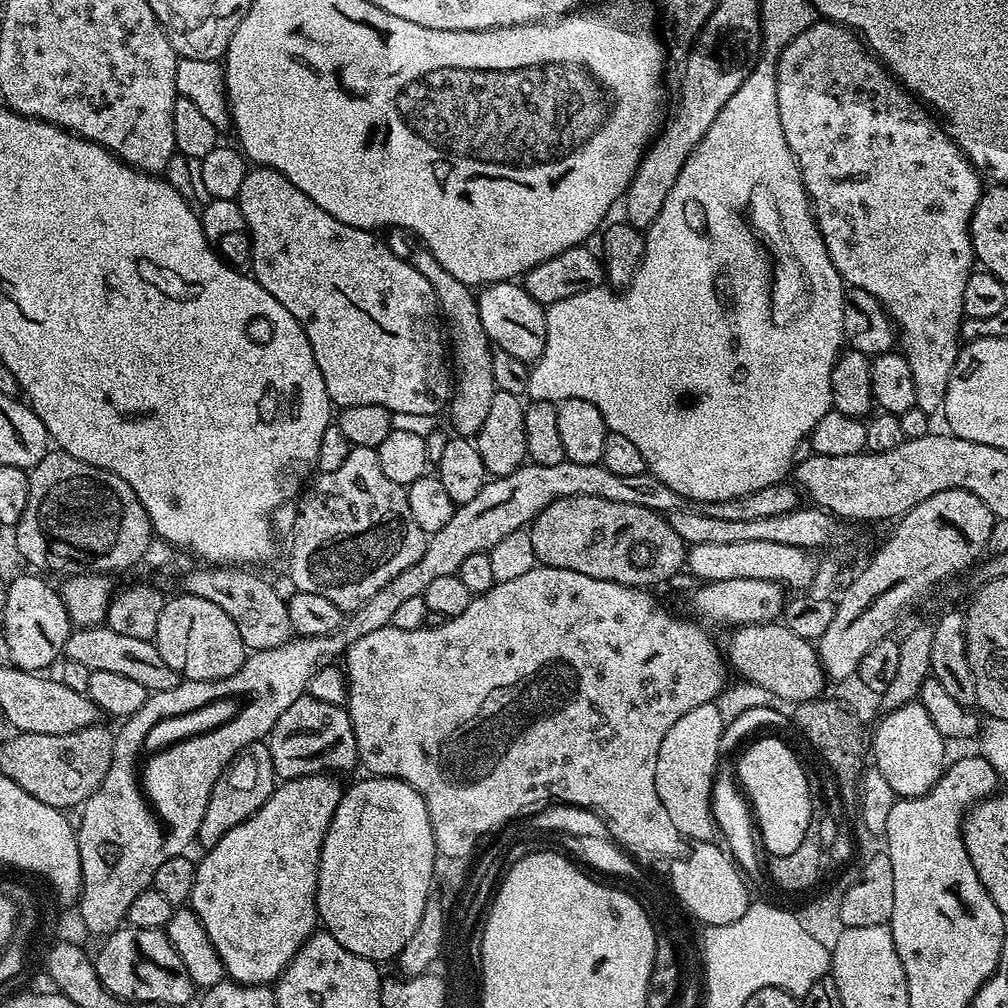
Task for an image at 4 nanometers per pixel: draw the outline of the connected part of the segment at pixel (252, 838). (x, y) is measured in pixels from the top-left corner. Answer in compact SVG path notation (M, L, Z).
M321 774L318 776L303 776L277 783L275 790L270 794L270 798L250 819L243 820L238 826L234 826L214 847L207 849L203 853L204 857L199 857L196 866L196 877L194 878L194 890L190 907L195 912L196 917L202 922L210 942L214 942L214 950L218 958L224 964L227 979L235 980L238 984L262 984L271 985L279 980L280 975L286 970L286 966L298 954L298 950L308 941L308 937L318 928L318 917L316 915L316 883L318 882L318 866L320 865L320 855L322 854L322 842L326 838L326 830L338 810L338 802L342 795L342 787L335 775Z

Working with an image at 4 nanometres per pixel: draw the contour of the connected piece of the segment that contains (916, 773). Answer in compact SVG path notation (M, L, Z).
M918 702L898 706L898 710L883 713L879 717L880 725L876 728L876 733L870 736L870 760L871 763L890 782L890 790L896 792L897 797L907 798L909 796L921 796L926 794L938 782L938 778L944 775L946 759L944 760L944 747L946 741L942 734L938 734L938 726L930 722L930 714Z

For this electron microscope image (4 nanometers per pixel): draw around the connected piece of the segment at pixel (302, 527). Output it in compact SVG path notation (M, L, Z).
M354 447L350 450L350 454L346 454L346 462L342 462L342 466L338 466L338 470L320 472L303 489L302 495L296 504L294 530L290 534L290 540L292 540L292 549L288 552L288 572L292 575L293 585L291 587L297 592L322 594L322 598L330 598L330 602L334 602L334 606L338 606L341 612L345 614L355 612L358 606L362 606L362 602L366 602L366 598L371 598L377 590L382 590L382 586L386 586L386 582L390 582L390 578L398 578L398 574L402 574L402 570L414 566L414 562L418 562L418 558L422 558L422 550L426 550L428 545L428 536L420 529L418 522L414 522L414 514L410 514L407 487L392 481L382 471L382 466L378 462L378 454L374 448Z

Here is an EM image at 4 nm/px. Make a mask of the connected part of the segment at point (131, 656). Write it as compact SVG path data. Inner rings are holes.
M106 626L77 627L69 632L62 656L64 660L73 660L81 666L86 666L91 672L107 670L114 674L122 674L125 678L139 682L150 694L170 690L182 679L178 673L170 670L170 666L166 666L166 662L162 662L162 654L158 654L152 640L129 638L128 635L118 634L118 630L110 630Z

